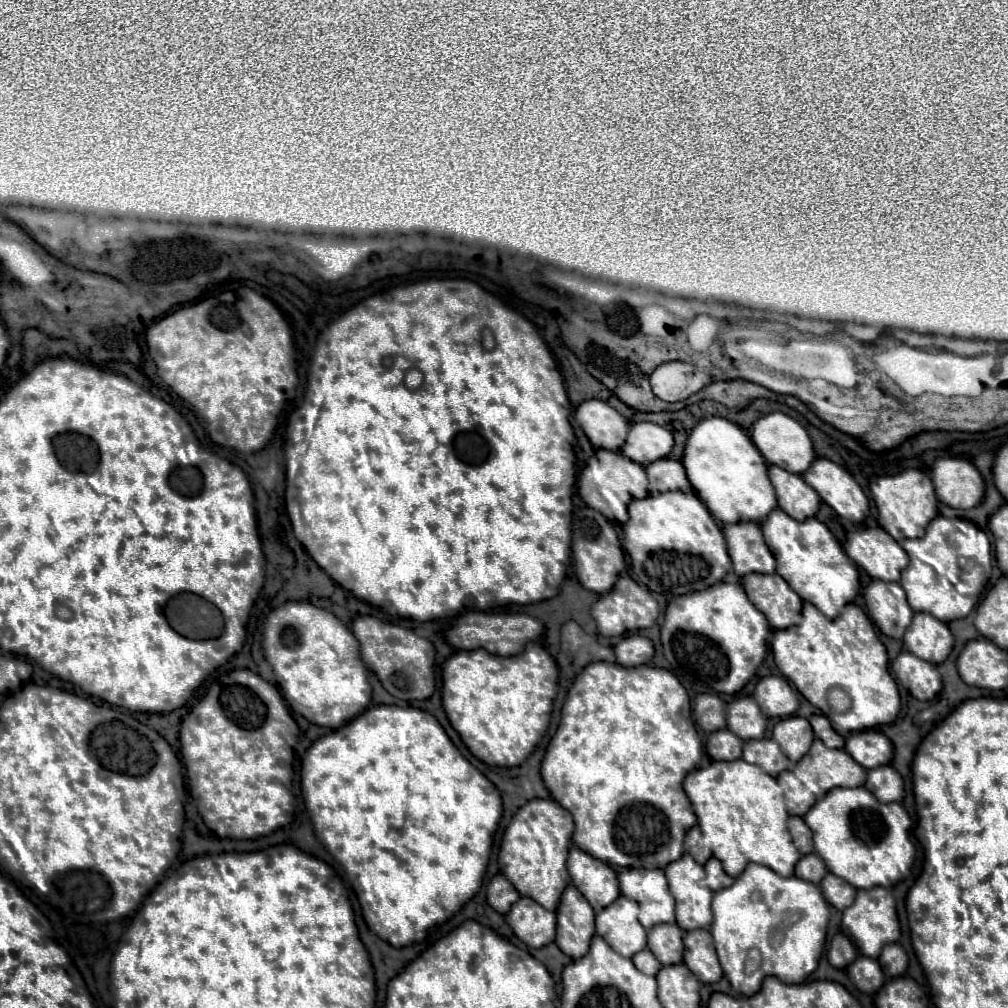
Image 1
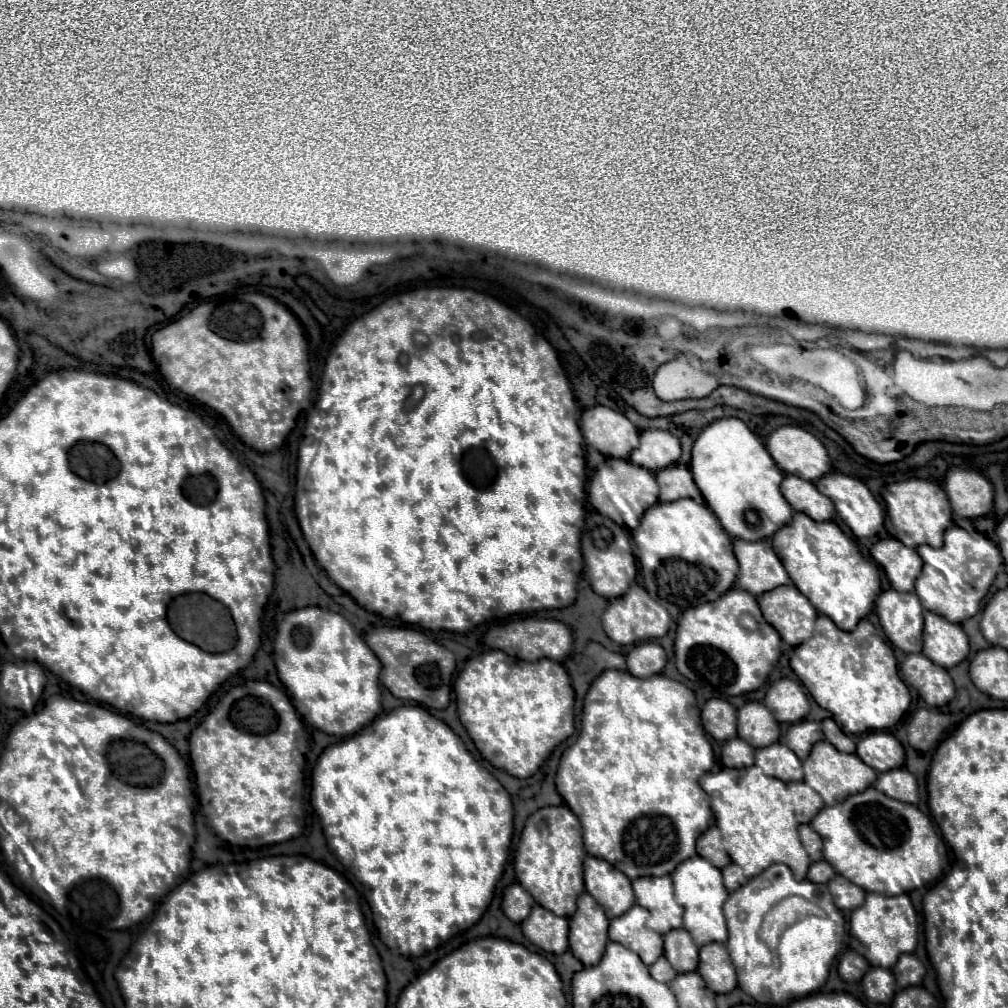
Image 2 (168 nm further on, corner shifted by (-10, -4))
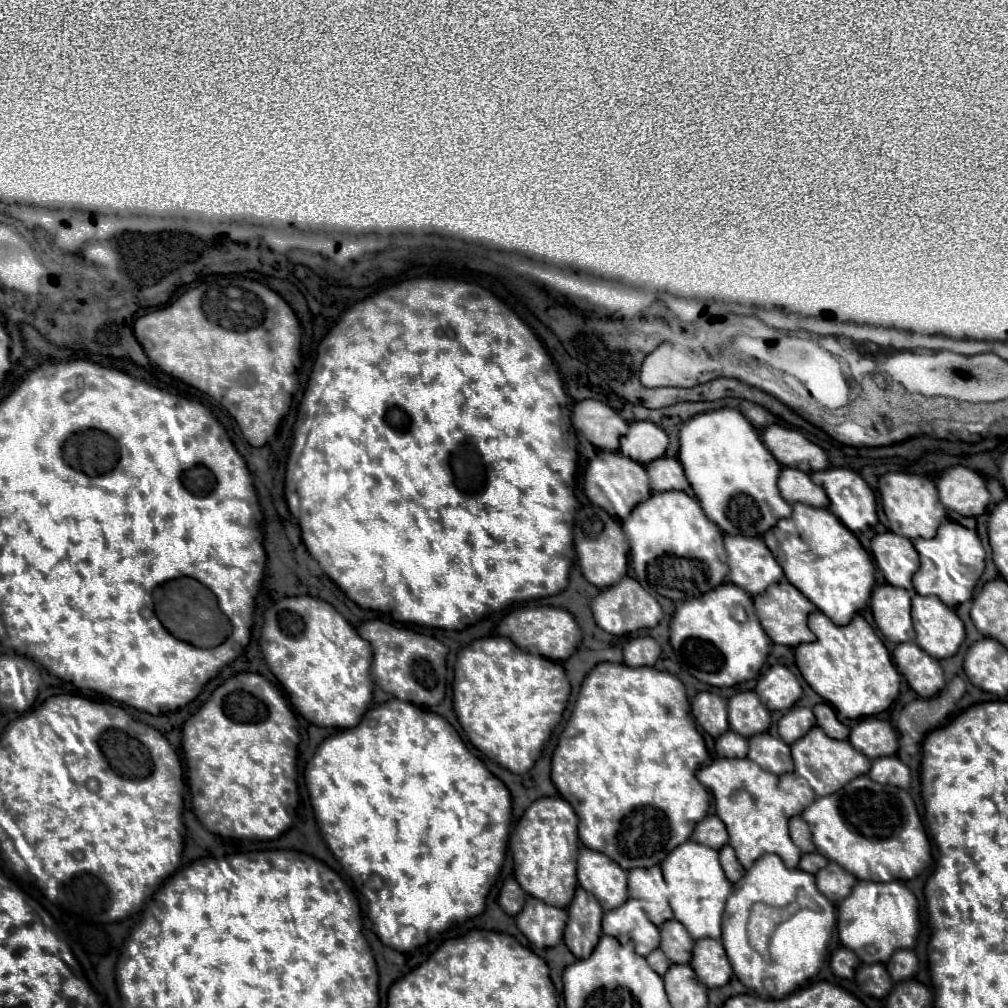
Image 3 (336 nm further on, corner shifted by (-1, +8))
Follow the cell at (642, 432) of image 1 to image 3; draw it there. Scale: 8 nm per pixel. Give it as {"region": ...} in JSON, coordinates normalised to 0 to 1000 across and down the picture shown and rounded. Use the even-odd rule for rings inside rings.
{"region":[[[627,419],[623,431],[615,435],[615,448],[635,460],[657,454],[661,444],[663,433],[649,419]]]}

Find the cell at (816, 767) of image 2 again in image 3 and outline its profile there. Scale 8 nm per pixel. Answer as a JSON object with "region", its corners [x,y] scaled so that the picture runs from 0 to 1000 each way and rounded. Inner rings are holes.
{"region":[[[808,720],[798,732],[794,732],[786,738],[786,752],[788,752],[788,760],[790,760],[788,766],[792,770],[800,772],[812,790],[827,788],[829,784],[833,784],[833,780],[839,780],[845,772],[861,768],[861,764],[863,764],[863,752],[859,752],[857,748],[847,744],[841,734],[821,732],[817,728],[817,724],[813,724],[813,720]]]}

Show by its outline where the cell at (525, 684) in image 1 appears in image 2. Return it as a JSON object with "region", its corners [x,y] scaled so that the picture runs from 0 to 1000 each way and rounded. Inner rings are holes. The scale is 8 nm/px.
{"region":[[[483,645],[459,661],[451,675],[455,714],[477,750],[511,772],[529,770],[549,742],[568,726],[570,687],[563,665],[549,655],[521,657],[499,645]]]}

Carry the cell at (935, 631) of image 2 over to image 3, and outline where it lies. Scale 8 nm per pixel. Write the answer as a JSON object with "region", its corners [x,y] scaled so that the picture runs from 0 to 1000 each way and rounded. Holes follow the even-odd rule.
{"region":[[[905,591],[909,639],[925,653],[942,653],[956,637],[956,619],[944,603],[929,591]]]}

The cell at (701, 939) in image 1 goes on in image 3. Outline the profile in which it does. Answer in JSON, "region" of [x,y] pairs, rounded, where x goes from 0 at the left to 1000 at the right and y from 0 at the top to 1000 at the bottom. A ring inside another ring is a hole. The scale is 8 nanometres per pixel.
{"region":[[[708,931],[690,933],[685,958],[690,962],[694,974],[698,974],[702,980],[718,978],[726,970],[726,960],[720,950],[718,938],[714,933]]]}

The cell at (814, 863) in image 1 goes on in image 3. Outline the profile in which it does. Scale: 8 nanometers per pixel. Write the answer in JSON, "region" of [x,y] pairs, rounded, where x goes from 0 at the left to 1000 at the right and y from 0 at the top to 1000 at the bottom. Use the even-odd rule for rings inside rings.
{"region":[[[804,845],[804,847],[796,847],[796,851],[794,851],[794,863],[798,863],[798,865],[804,865],[804,867],[810,867],[813,861],[817,861],[821,857],[821,853],[815,849],[815,847],[812,847],[812,845]]]}

